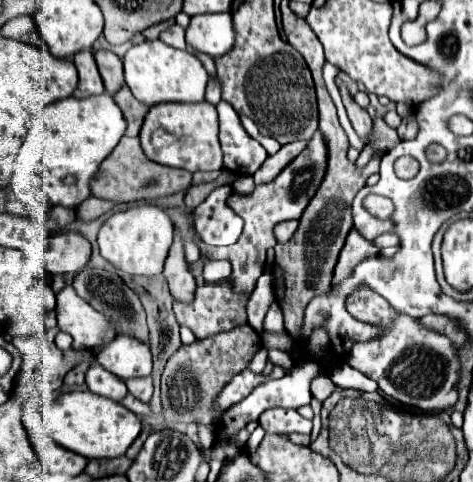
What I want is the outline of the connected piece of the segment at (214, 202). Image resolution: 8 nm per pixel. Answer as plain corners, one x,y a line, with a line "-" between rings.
229,184
219,186
209,194
203,204
193,210
197,234
205,244
227,246
239,238
243,230
243,218
231,212
231,208
227,206
227,196
232,191

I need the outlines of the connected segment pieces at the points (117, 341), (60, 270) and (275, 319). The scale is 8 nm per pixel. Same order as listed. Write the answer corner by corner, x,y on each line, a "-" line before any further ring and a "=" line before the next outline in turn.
115,336
109,344
99,350
95,360
99,360
103,368
113,372
121,380
151,374
149,346
141,344
131,336
=
59,232
49,238
47,246
47,272
51,274
77,274
85,268
91,256
91,244
85,237
75,238
75,232
=
277,301
270,305
264,318
263,329
271,333
281,333
284,331
284,317

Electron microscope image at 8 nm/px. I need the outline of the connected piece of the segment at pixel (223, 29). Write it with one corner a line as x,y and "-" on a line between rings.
229,12
193,16
187,26
187,46
211,58
223,56
233,46
233,24

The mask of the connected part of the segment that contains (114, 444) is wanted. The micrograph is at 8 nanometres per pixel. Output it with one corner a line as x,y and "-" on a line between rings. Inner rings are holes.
89,390
69,392
69,398
67,398
67,394
61,394
51,404
51,408
45,412
43,424
49,432
49,436
59,446
63,446
75,454
81,454
85,458
123,456
143,428
139,416
135,416
131,410
123,408
119,402
103,398
-
67,434
69,434
69,440
67,440

